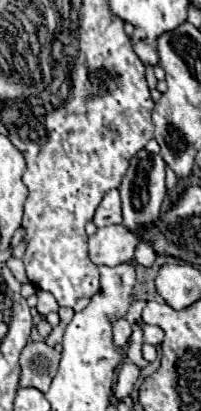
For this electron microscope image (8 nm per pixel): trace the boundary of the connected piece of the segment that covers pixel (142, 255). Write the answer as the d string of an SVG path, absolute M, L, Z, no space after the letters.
M141 242L135 258L137 258L137 264L141 264L141 266L145 266L145 268L151 268L151 266L155 264L155 258L157 258L157 256L155 256L155 252L151 250L151 246L147 246L147 242Z

